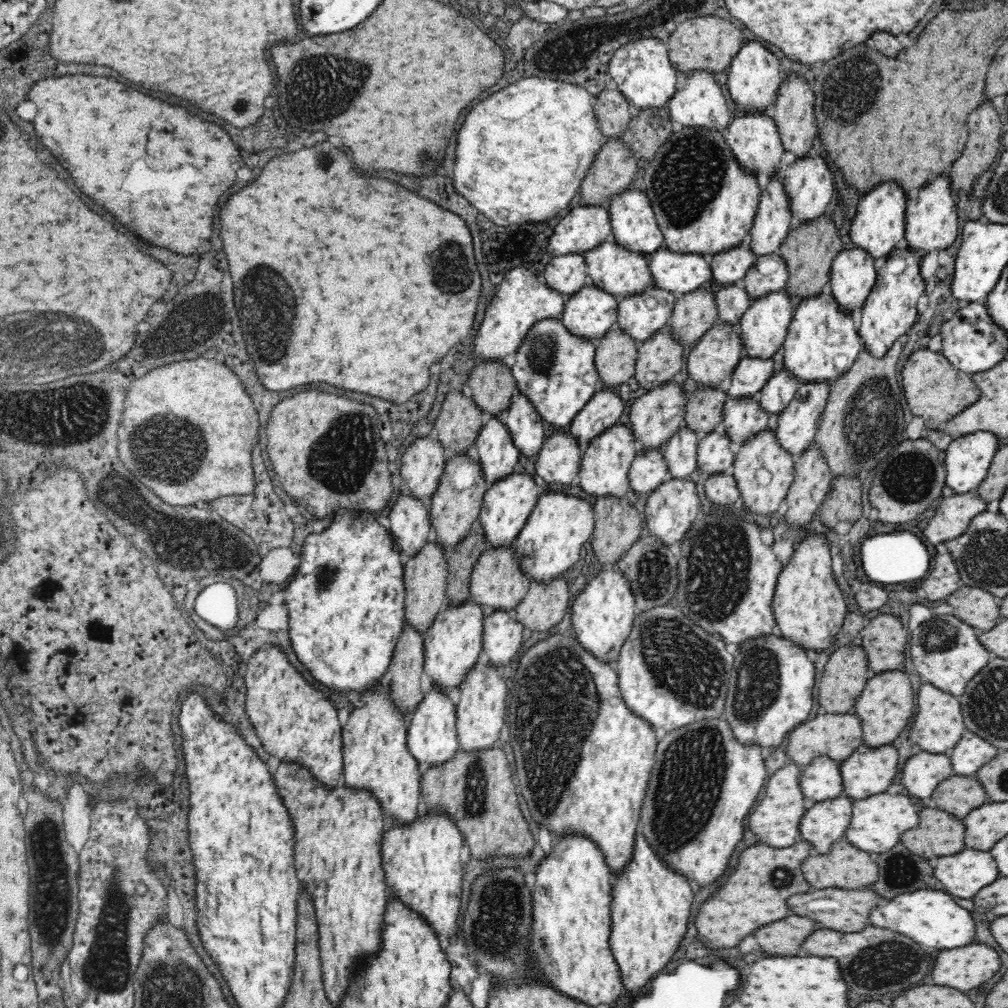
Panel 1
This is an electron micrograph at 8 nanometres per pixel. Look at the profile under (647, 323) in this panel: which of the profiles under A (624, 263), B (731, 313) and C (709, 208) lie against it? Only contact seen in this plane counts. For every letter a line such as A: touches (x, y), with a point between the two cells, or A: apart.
A: touches (636, 294)
B: apart
C: apart

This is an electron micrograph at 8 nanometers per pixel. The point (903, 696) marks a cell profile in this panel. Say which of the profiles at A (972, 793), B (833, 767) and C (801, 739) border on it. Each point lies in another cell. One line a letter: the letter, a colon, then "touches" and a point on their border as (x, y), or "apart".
A: apart
B: apart
C: touches (861, 725)

